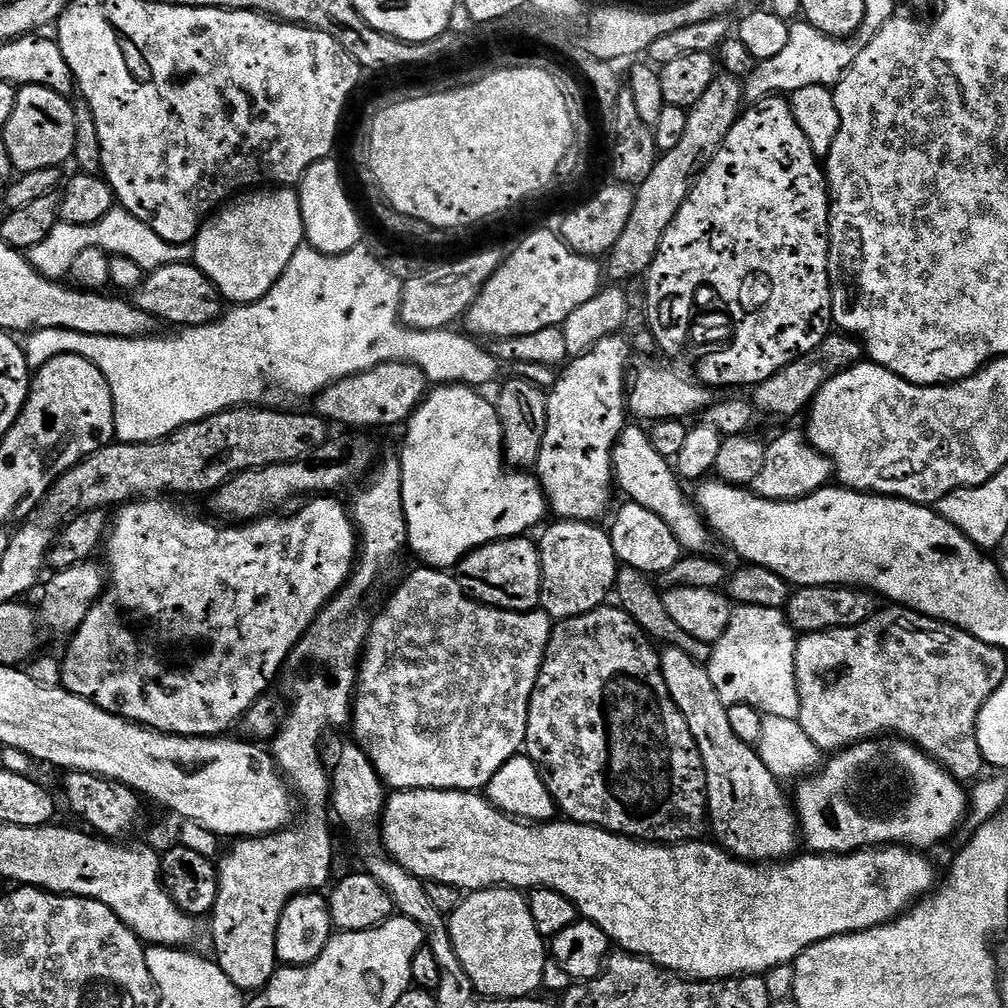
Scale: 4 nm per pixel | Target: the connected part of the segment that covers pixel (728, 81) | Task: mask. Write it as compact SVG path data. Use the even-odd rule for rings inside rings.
M720 74L710 90L698 98L696 105L687 109L686 130L678 146L663 153L649 177L635 189L636 201L634 210L630 210L630 222L626 222L626 230L622 230L618 242L614 242L612 251L606 257L606 276L612 279L609 281L624 282L620 280L632 280L635 276L643 277L647 273L662 246L662 238L670 222L674 222L678 210L682 210L686 198L691 194L694 181L705 175L709 162L720 153L720 147L730 130L737 127L739 120L736 119L742 116L740 104L743 100L741 81L737 77Z

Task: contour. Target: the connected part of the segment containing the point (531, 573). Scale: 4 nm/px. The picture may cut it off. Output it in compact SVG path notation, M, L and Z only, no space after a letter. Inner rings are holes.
M517 538L488 544L464 557L454 569L454 578L470 599L504 612L535 612L540 608L542 562L535 539Z

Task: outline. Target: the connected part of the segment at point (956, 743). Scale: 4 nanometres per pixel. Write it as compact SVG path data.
M903 606L889 609L889 612L877 611L871 620L853 628L810 632L797 639L796 693L800 699L800 726L828 754L859 744L865 738L880 738L892 732L888 734L915 744L931 756L955 780L975 781L981 775L980 768L985 767L976 741L978 714L986 707L990 694L1006 679L1006 654L1001 648L990 646L943 620L931 619Z

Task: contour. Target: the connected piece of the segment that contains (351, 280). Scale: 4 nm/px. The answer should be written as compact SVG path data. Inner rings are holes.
M301 246L290 258L290 266L274 282L274 286L268 291L261 300L254 301L253 304L233 307L225 311L219 320L212 324L203 324L197 328L184 328L177 336L168 336L165 340L161 338L145 338L143 340L127 340L126 338L110 338L109 336L91 336L90 334L72 334L67 337L68 345L60 344L64 334L61 330L33 332L27 337L28 344L23 345L24 357L29 369L35 370L46 366L55 356L81 356L86 358L106 378L110 390L114 393L116 401L116 411L114 413L114 436L120 442L143 442L149 444L155 440L164 440L167 436L172 436L179 428L185 428L187 424L197 424L203 420L208 420L211 416L219 412L226 412L229 408L242 408L245 406L260 406L271 392L285 392L288 396L309 396L315 398L324 392L332 384L337 384L339 380L347 380L350 376L359 376L360 373L374 370L376 366L384 364L409 364L419 368L420 374L425 376L428 381L436 386L467 386L477 390L483 389L483 384L488 384L492 376L496 376L502 369L501 361L497 360L489 351L480 350L475 339L467 335L459 336L456 330L439 328L433 332L418 332L411 328L404 327L400 323L400 294L402 291L401 281L397 280L394 274L390 274L387 263L383 259L379 260L376 256L371 256L364 249L364 246L351 248L346 254L341 256L326 256L317 252L311 246Z

